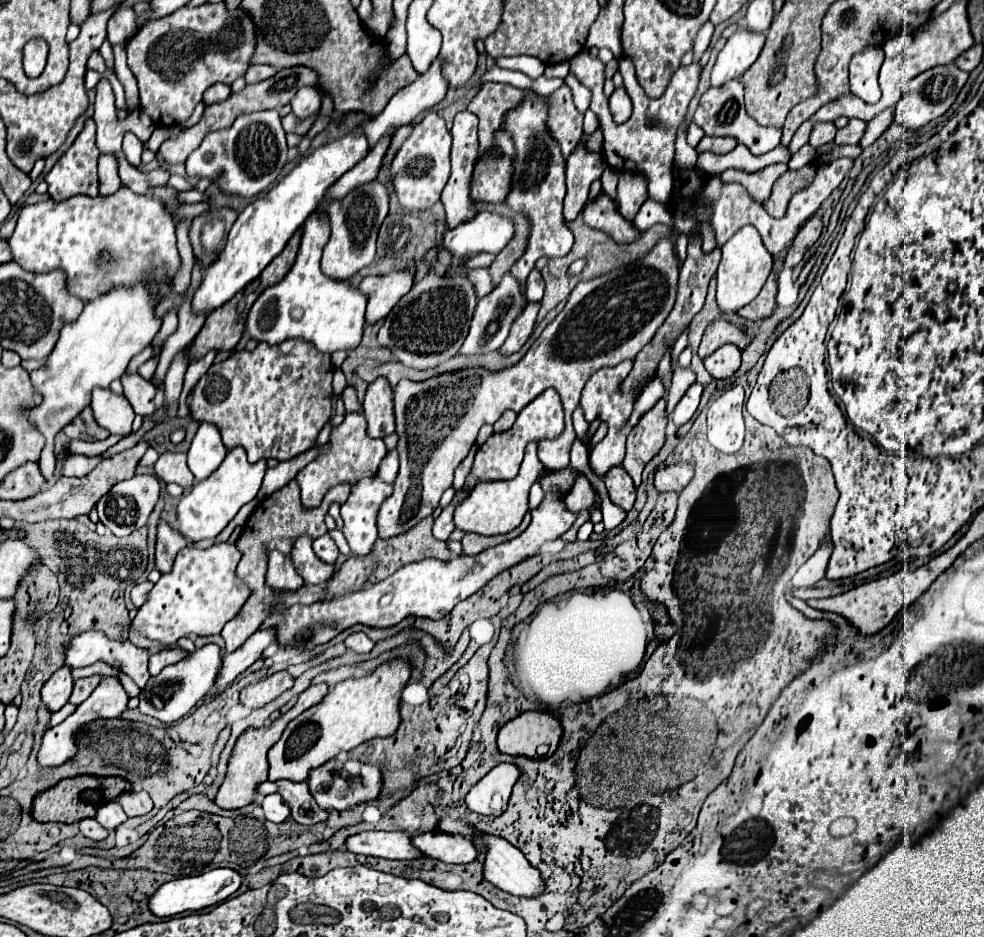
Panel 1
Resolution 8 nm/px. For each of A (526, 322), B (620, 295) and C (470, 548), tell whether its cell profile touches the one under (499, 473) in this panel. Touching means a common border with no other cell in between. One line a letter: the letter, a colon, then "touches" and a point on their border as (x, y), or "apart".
A: apart
B: touches (562, 407)
C: apart

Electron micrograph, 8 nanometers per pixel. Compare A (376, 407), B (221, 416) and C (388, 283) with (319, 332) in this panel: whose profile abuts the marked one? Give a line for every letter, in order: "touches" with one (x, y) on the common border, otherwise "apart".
A: apart
B: touches (301, 340)
C: touches (366, 304)

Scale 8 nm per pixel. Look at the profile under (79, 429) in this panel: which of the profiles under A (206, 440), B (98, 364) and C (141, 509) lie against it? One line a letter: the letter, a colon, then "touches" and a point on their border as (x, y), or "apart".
A: apart
B: touches (74, 419)
C: apart

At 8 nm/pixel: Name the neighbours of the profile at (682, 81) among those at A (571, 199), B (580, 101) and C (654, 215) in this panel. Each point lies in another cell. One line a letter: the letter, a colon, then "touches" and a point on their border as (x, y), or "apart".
A: touches (604, 158)
B: touches (583, 85)
C: touches (658, 201)

